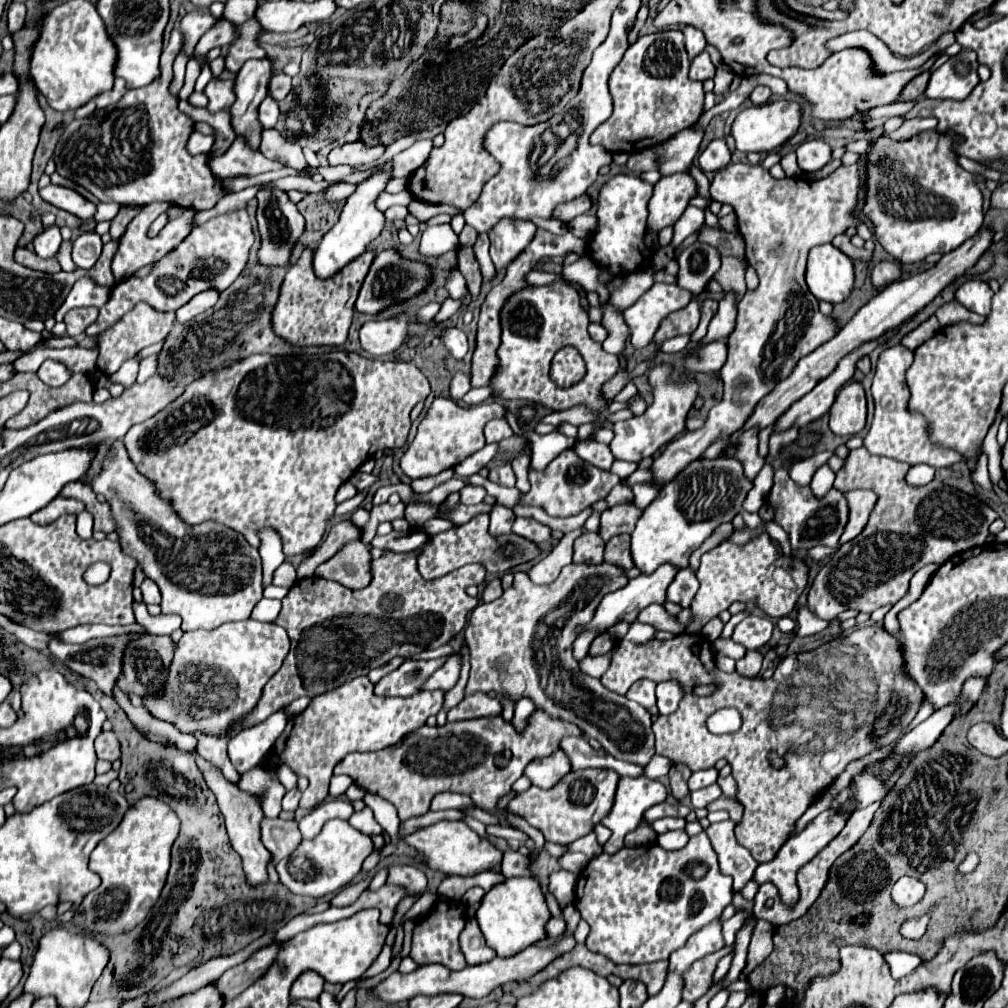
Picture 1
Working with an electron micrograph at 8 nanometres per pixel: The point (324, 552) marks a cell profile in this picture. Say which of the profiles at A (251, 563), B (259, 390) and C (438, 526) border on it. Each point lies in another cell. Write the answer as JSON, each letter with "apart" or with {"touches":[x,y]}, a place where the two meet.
{"A":"apart","B":{"touches":[323,537]},"C":"apart"}

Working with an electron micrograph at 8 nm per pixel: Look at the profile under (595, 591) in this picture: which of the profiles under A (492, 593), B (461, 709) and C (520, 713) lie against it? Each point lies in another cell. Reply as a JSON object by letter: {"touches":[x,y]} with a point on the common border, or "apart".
{"A":{"touches":[495,599]},"B":{"touches":[476,692]},"C":{"touches":[531,700]}}

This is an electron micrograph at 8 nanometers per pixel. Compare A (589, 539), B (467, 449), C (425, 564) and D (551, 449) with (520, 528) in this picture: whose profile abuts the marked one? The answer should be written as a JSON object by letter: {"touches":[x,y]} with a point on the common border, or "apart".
{"A":"apart","B":"apart","C":{"touches":[526,538]},"D":"apart"}

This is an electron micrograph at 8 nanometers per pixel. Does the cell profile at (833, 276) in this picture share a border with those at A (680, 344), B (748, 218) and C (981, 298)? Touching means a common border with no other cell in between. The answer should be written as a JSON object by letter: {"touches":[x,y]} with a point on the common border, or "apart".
{"A":"apart","B":{"touches":[805,270]},"C":"apart"}

